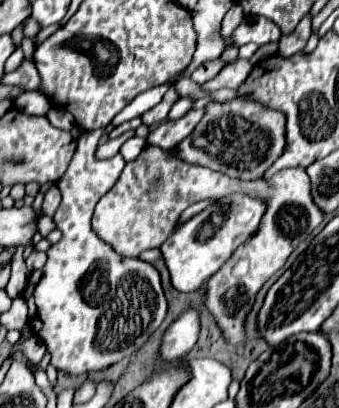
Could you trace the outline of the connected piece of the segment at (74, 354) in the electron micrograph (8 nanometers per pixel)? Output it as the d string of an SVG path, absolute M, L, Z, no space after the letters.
M86 131L76 141L70 167L58 181L62 203L54 223L62 231L62 239L48 249L44 269L30 273L24 291L30 323L50 351L50 363L72 375L104 371L130 357L152 337L168 311L158 271L136 257L116 257L92 233L92 213L100 201L100 191L110 191L126 165L120 153L110 159L94 157L94 141L100 141L103 131Z

